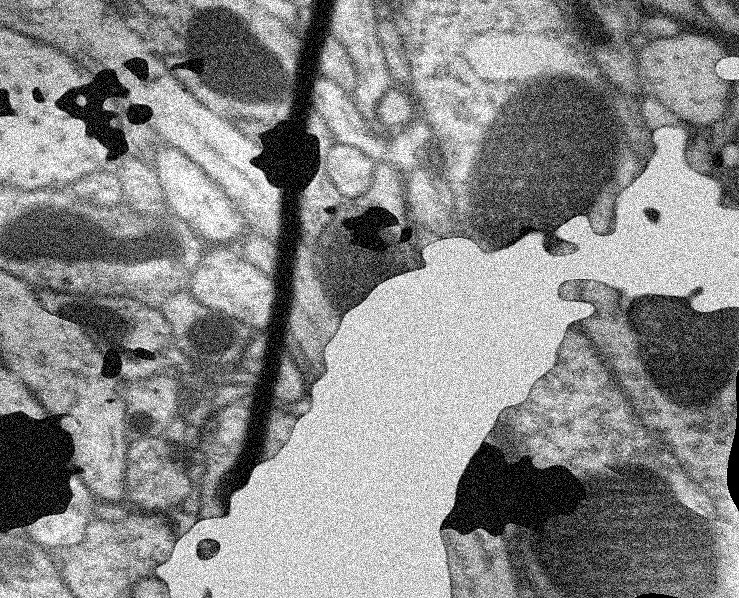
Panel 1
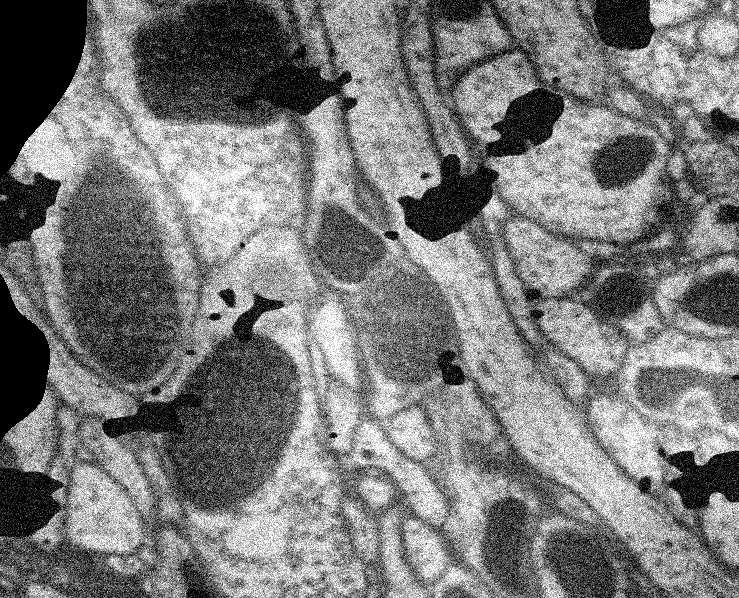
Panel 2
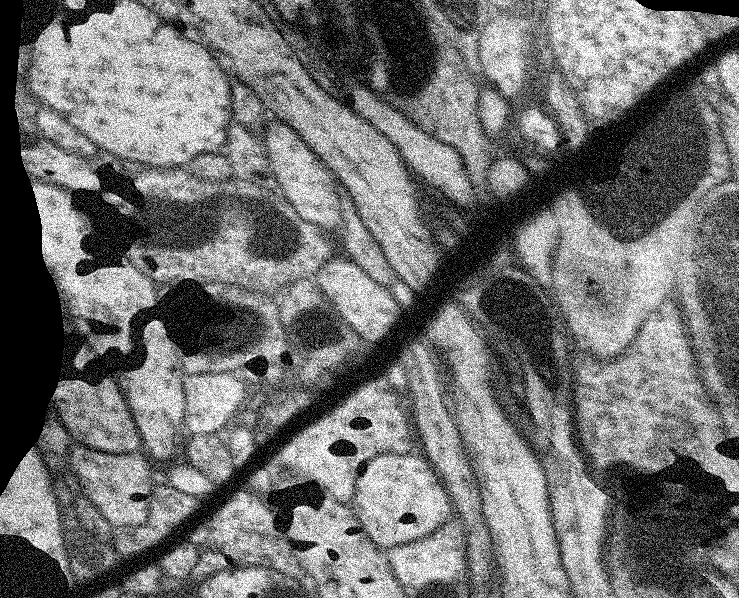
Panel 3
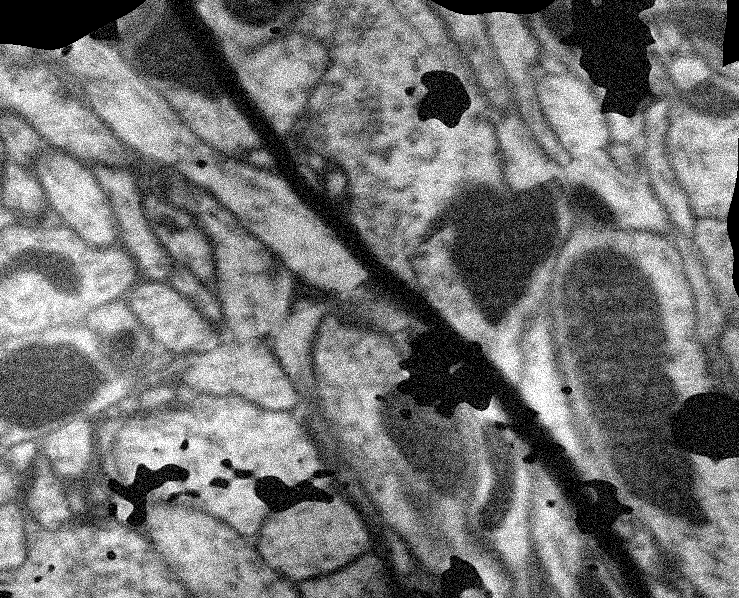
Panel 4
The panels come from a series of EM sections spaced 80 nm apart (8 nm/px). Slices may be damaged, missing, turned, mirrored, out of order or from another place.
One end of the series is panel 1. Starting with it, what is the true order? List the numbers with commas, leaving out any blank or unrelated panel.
1, 2, 3, 4

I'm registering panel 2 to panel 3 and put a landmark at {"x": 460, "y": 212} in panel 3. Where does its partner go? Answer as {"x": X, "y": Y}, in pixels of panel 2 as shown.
{"x": 464, "y": 414}

